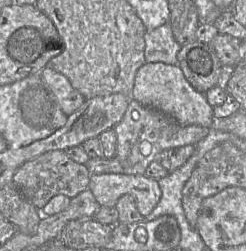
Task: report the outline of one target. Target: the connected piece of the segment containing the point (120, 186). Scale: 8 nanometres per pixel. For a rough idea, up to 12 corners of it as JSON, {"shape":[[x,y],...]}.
{"shape":[[91,174],[99,205],[114,207],[132,195],[143,217],[162,194],[145,174]]}

